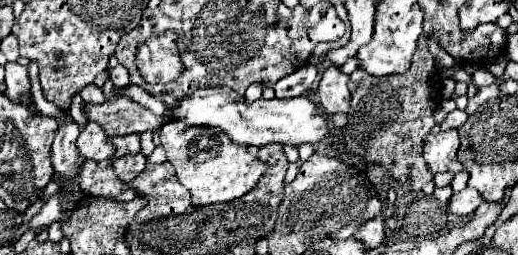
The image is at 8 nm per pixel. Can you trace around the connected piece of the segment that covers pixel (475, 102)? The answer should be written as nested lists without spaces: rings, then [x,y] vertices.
[[[480,87],[480,89],[478,89],[478,93],[472,97],[472,101],[468,103],[466,113],[468,113],[468,115],[472,115],[472,113],[476,111],[476,107],[478,107],[478,105],[486,103],[488,99],[492,99],[492,97],[496,97],[496,95],[498,95],[498,93],[496,93],[496,91],[490,91],[488,87]]]

